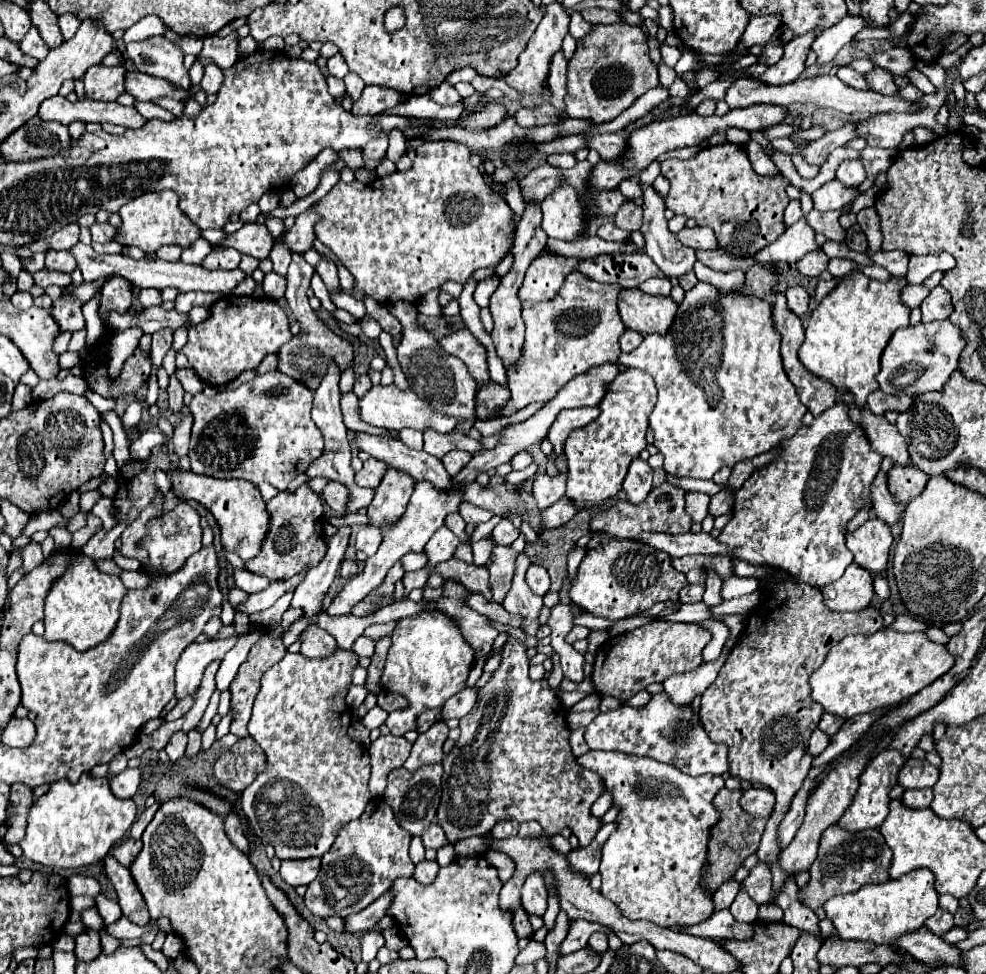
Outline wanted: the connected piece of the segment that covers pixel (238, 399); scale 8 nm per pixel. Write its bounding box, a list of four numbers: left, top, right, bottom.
[189,371,323,491]

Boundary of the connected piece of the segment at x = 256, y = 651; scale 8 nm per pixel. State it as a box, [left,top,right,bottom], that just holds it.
[231,637,285,737]

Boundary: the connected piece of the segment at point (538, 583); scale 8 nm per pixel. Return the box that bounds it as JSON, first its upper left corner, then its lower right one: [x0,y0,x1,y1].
[525,563,551,597]

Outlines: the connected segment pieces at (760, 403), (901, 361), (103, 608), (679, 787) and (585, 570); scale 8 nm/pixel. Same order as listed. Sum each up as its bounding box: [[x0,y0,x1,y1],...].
[[619,283,807,479],[877,319,965,395],[43,549,127,651],[577,751,725,927],[569,539,687,621]]

